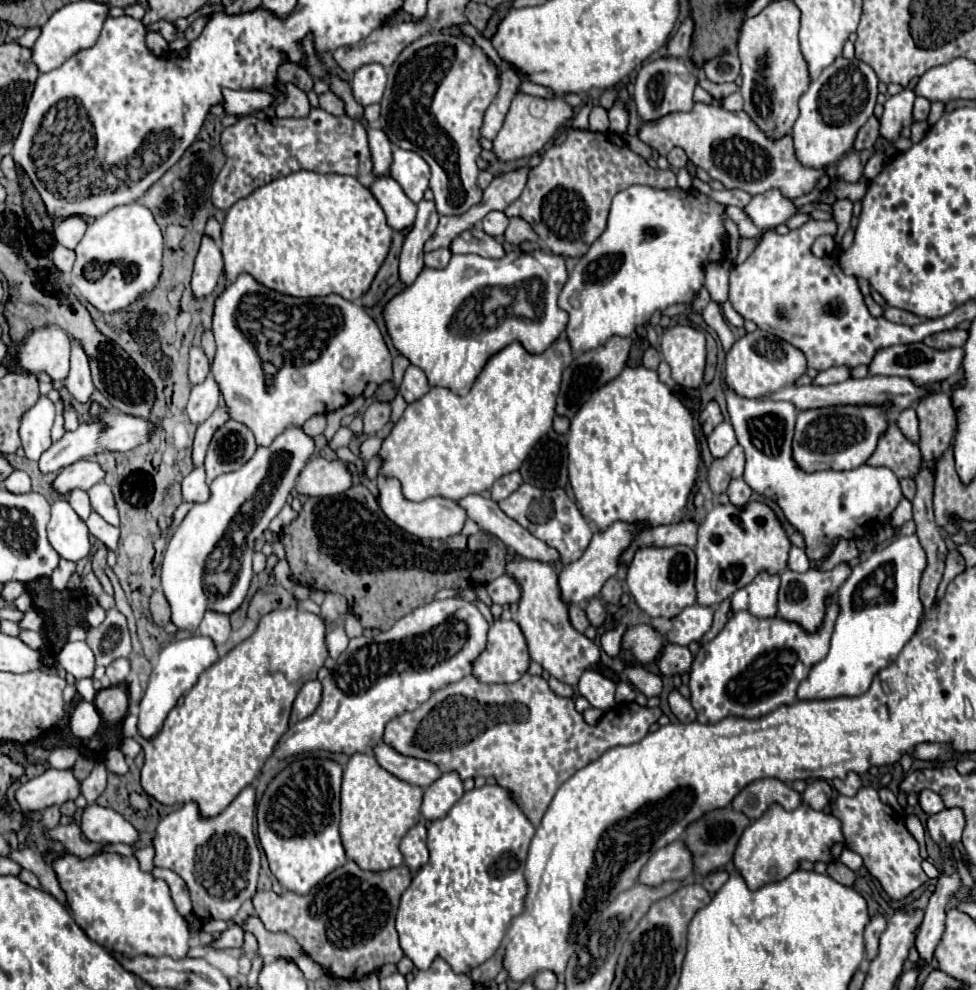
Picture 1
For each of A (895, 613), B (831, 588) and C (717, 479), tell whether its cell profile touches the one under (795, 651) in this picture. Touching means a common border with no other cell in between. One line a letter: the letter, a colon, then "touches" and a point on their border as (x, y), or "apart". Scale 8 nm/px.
A: touches (827, 648)
B: touches (801, 627)
C: apart

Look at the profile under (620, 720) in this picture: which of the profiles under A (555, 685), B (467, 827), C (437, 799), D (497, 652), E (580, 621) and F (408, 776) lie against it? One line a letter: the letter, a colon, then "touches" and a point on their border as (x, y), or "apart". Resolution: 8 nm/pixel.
A: touches (556, 693)
B: touches (516, 803)
C: touches (456, 772)
D: touches (497, 682)
E: apart
F: touches (413, 757)

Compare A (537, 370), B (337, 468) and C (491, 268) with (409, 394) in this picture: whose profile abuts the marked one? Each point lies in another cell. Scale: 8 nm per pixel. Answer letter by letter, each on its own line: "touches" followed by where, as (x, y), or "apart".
A: touches (420, 397)
B: apart
C: touches (423, 373)

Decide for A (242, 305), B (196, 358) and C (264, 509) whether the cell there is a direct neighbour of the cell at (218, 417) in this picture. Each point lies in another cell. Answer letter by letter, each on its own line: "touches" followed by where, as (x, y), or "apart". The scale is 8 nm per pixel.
A: touches (226, 410)
B: apart
C: apart

